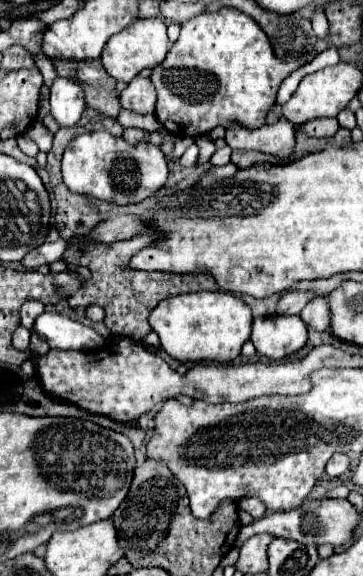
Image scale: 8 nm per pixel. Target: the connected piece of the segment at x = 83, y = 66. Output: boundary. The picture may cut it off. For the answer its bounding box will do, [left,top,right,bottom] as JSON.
[53,60,121,118]

